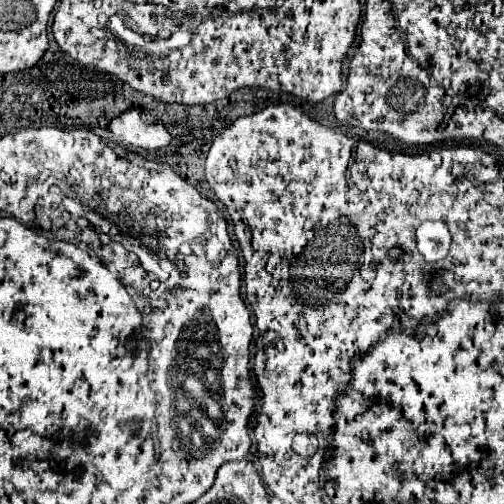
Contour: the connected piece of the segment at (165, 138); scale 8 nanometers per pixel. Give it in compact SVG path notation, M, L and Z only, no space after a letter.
M136 108L114 118L110 122L110 132L120 144L142 150L160 150L172 140L168 130L154 116Z

